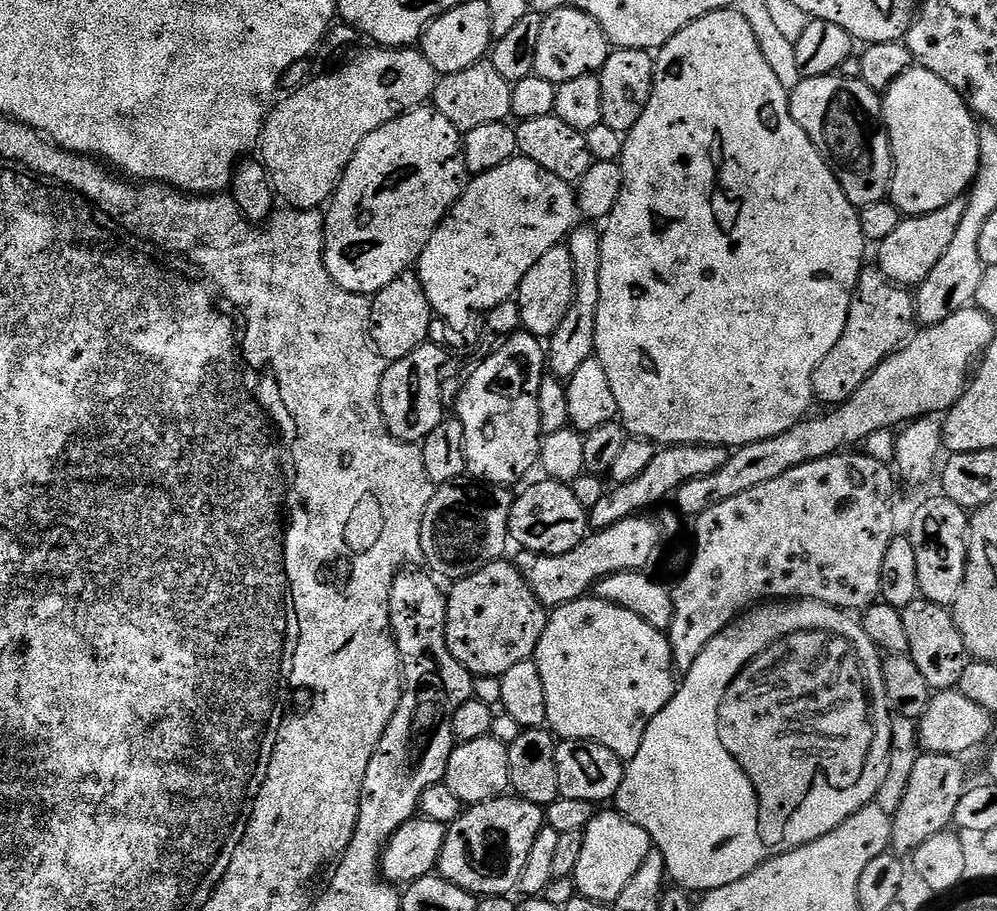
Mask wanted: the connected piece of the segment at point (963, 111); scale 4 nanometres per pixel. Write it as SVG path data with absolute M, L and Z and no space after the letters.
M913 66L906 70L890 87L882 94L882 115L884 117L884 131L888 133L888 145L892 151L892 186L890 189L890 202L905 217L925 216L934 210L942 210L950 202L961 199L971 189L973 180L976 179L976 172L980 168L980 128L977 117L970 107L967 99L957 92L954 86L950 86L938 74L930 74L930 70L919 66Z

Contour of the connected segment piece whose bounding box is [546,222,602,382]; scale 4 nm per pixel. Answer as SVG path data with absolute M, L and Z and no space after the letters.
M584 222L568 233L566 247L574 268L574 298L562 326L554 330L546 344L546 368L556 379L567 381L582 366L582 362L593 359L596 351L596 319L598 318L598 278L602 274L601 229Z

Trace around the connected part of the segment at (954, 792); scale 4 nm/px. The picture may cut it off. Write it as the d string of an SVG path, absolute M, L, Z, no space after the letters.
M924 752L914 762L914 771L910 774L910 782L906 782L906 794L902 794L902 804L891 816L892 843L891 847L897 853L911 854L916 851L926 838L934 838L934 834L949 831L953 827L954 810L958 810L958 802L962 798L966 781L964 781L964 763L959 756L947 756L937 752Z

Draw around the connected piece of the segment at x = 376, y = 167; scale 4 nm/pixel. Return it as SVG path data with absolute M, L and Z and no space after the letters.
M431 106L414 108L411 112L406 112L403 116L386 122L386 126L374 130L374 134L367 136L358 146L354 158L346 166L346 170L340 179L340 184L336 187L335 192L332 193L332 199L326 208L324 217L324 265L330 274L330 278L342 290L369 298L375 296L386 286L390 286L390 282L394 282L394 278L398 278L403 272L409 271L419 261L422 250L426 250L434 230L448 217L448 211L455 206L460 195L464 193L469 179L470 173L464 157L462 134L454 125L446 122L446 118L442 118L442 114L438 114L435 108Z

